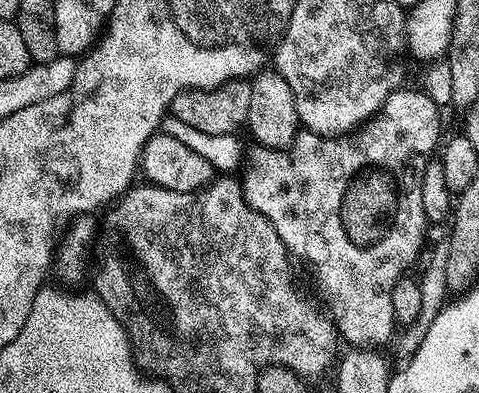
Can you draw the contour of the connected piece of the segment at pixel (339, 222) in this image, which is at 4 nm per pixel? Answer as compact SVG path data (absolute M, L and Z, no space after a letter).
M399 87L395 89L392 95L388 95L388 99L380 106L377 113L349 135L333 137L330 135L319 135L311 131L302 131L295 136L288 146L290 157L285 148L270 149L269 146L261 143L251 144L251 149L249 146L244 153L244 168L241 170L240 180L242 183L242 193L246 196L246 202L253 209L260 211L264 215L264 219L268 219L268 223L272 223L272 227L276 227L276 235L280 235L287 253L295 258L303 257L314 268L314 273L318 276L319 287L330 296L330 301L334 304L332 317L336 322L336 328L341 340L345 344L347 341L347 346L350 347L381 345L380 343L388 340L390 336L391 338L395 336L396 329L394 331L394 327L396 327L396 320L392 307L393 288L397 286L397 280L403 277L407 270L409 270L406 268L417 259L418 248L421 247L422 240L426 237L426 197L422 194L422 184L426 181L426 164L429 163L430 156L433 153L435 156L436 150L443 140L442 117L438 114L440 105L427 92L421 88L418 88L419 90L406 88Z

